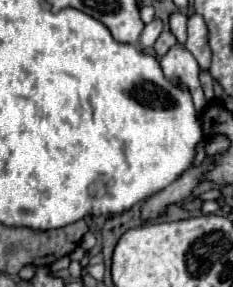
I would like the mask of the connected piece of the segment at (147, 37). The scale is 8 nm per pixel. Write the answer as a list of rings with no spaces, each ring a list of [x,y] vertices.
[[[155,18],[151,24],[147,24],[145,30],[141,32],[141,38],[139,38],[139,46],[141,46],[141,50],[151,48],[151,46],[155,44],[155,40],[159,38],[161,30],[163,30],[163,22],[157,20],[157,18]]]

